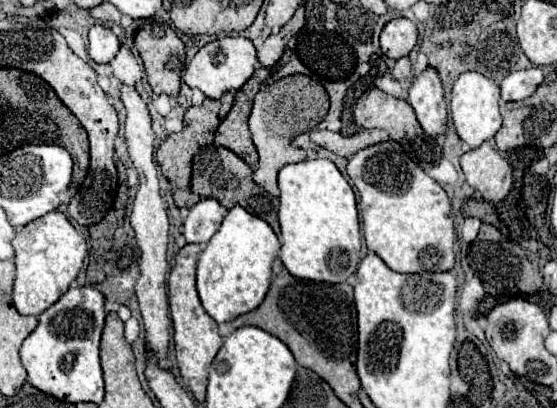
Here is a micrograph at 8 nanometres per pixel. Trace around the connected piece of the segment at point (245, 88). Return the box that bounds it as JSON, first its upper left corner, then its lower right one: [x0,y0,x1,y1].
[215,68,269,170]

